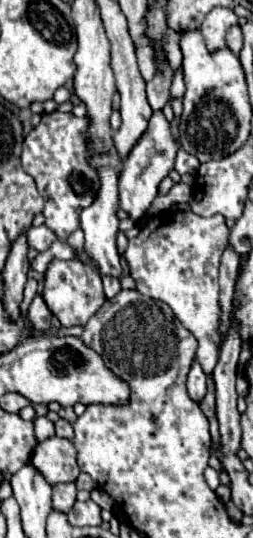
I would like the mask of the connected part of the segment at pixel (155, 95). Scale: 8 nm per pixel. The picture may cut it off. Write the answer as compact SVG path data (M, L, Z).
M164 60L158 68L160 72L156 74L156 78L146 86L146 94L148 94L148 102L154 110L160 110L164 108L164 104L168 102L168 90L170 90L170 84L172 84L172 68L170 64Z

